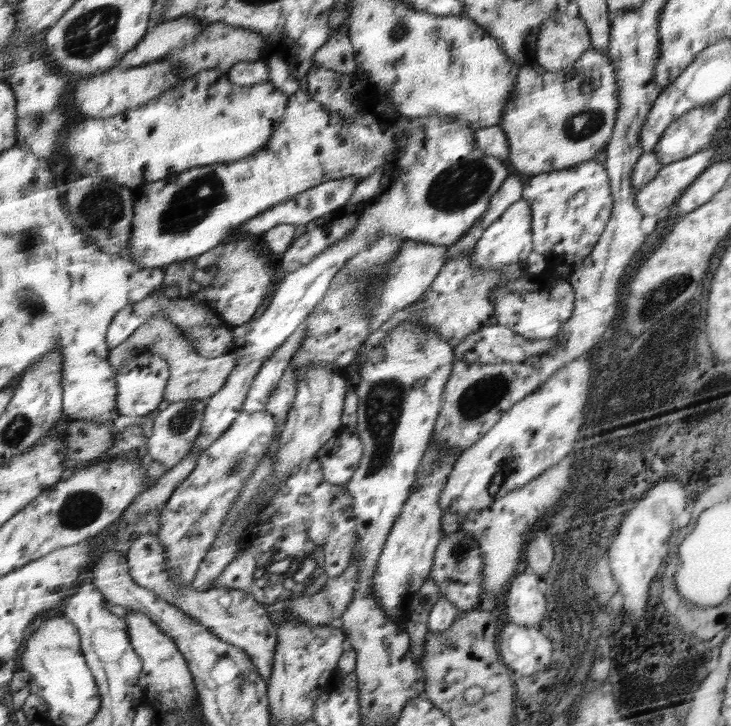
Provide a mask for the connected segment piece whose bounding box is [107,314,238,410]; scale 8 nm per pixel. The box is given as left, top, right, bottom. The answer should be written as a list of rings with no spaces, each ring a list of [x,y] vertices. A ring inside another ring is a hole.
[[[164,314],[151,316],[132,336],[110,351],[107,361],[117,373],[123,366],[127,365],[131,358],[136,358],[145,352],[153,354],[153,356],[161,356],[168,363],[169,377],[163,399],[159,404],[161,410],[176,401],[209,399],[224,386],[228,375],[238,363],[233,350],[230,354],[226,352],[226,354],[218,355],[216,358],[200,356],[193,348],[193,340],[187,338],[181,328],[167,320],[167,316]]]

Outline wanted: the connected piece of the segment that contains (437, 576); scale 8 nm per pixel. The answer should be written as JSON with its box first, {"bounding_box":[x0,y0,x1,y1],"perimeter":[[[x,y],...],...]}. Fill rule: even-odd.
{"bounding_box":[430,528,486,613],"perimeter":[[[459,528],[450,535],[443,535],[443,540],[435,550],[430,578],[435,580],[438,586],[439,598],[446,597],[454,603],[460,613],[466,613],[476,608],[476,604],[480,604],[480,596],[484,588],[484,566],[486,566],[486,559],[482,547],[475,541],[474,534]]]}

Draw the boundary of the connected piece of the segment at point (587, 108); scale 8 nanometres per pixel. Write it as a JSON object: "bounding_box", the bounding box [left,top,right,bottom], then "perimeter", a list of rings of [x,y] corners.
{"bounding_box":[498,49,619,175],"perimeter":[[[588,49],[588,54],[584,54],[580,62],[576,61],[576,69],[573,71],[574,78],[568,78],[564,82],[552,82],[550,88],[542,88],[536,92],[530,90],[528,94],[518,92],[517,82],[512,94],[512,102],[508,104],[498,125],[504,130],[510,143],[511,155],[506,163],[514,166],[521,175],[548,173],[592,161],[596,154],[606,148],[611,141],[619,102],[618,86],[614,78],[615,68],[607,51]]]}

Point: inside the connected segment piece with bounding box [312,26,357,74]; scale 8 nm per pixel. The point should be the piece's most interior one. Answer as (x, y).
(337, 54)

